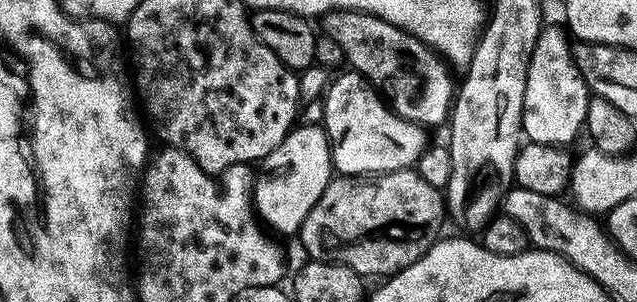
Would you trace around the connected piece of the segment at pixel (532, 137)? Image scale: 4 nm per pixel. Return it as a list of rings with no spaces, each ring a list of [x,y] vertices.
[[[542,27],[527,70],[521,126],[524,139],[535,144],[569,146],[577,135],[582,135],[589,109],[591,93],[573,60],[570,37],[561,28]]]

